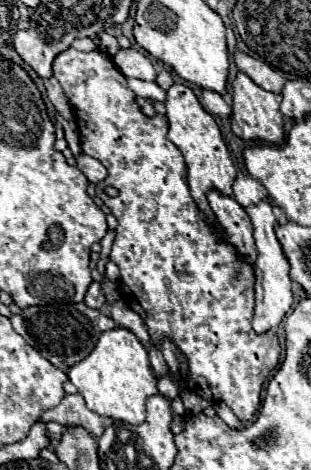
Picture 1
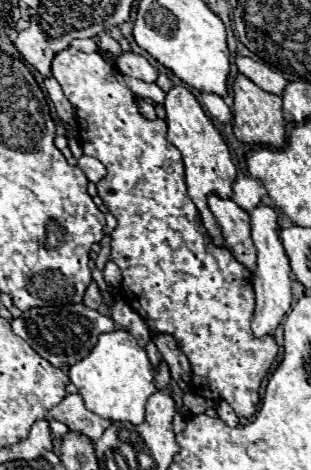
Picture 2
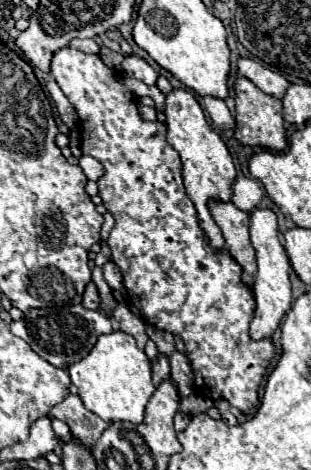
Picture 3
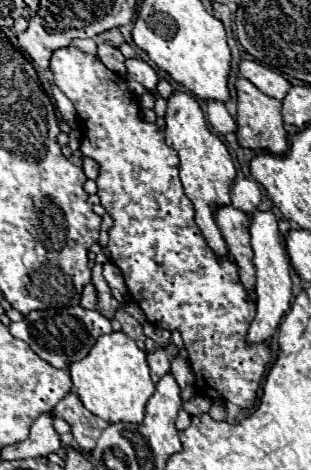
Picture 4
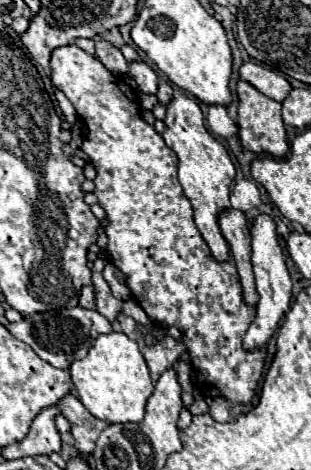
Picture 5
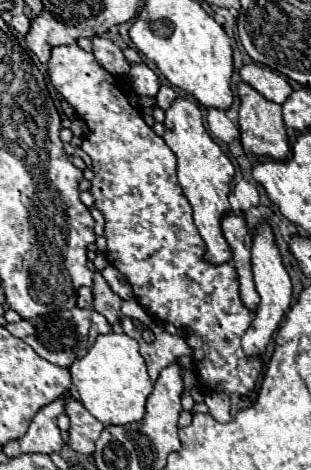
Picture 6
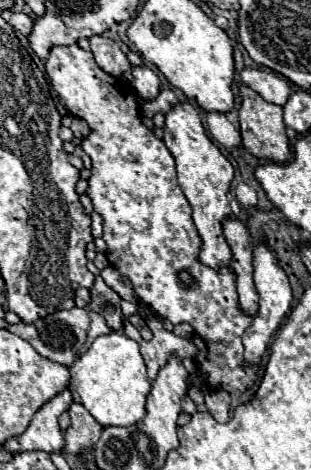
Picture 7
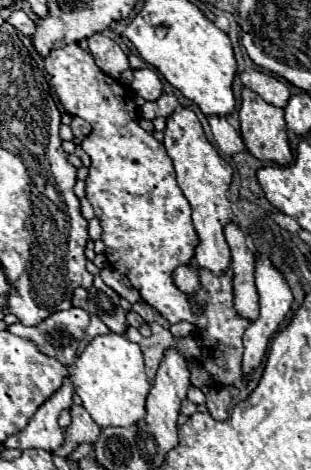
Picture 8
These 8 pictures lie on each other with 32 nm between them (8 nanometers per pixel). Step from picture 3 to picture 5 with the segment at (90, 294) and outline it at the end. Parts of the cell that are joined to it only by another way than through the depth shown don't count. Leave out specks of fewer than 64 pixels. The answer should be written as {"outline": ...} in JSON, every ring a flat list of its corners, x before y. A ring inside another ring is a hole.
{"outline":[[84,286,82,290,80,290,80,302,78,302,78,306,82,306,82,308,94,308,94,288,92,286]]}

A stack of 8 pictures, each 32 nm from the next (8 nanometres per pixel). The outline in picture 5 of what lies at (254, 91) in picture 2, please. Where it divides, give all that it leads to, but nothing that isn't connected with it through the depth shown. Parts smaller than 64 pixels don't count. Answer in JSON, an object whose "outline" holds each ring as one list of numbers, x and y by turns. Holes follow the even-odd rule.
{"outline":[[240,80,238,82,238,128,240,128,240,144,244,150,256,152,256,154,268,154,268,156,286,156,288,154,288,138,286,138,286,128,282,122,282,104,276,100,266,98,260,94,252,84]]}

